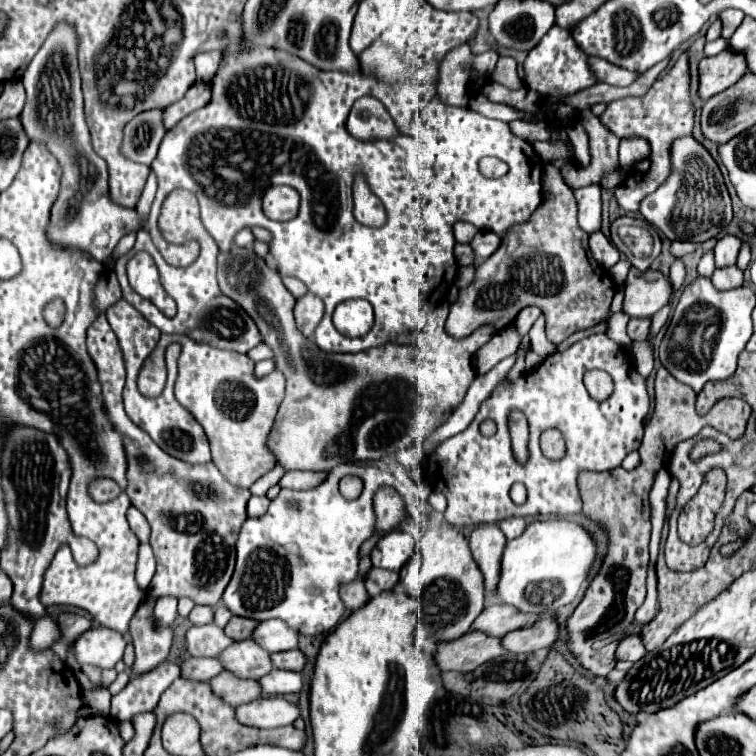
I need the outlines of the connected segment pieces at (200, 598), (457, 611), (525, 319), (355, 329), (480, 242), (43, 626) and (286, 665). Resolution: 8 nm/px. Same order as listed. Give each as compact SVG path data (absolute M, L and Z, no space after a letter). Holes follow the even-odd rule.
M104 269L94 287L94 307L98 317L88 327L86 347L98 369L102 385L104 409L112 427L122 435L126 459L128 459L128 497L132 505L142 511L152 527L150 545L156 555L156 575L150 583L152 597L190 597L198 605L214 607L220 603L222 593L232 577L236 561L236 539L246 515L246 503L250 499L248 489L240 489L228 483L214 463L190 465L164 453L138 425L134 425L122 405L124 389L124 361L120 357L118 339L106 321L106 309L122 298L122 291L112 269ZM182 515L182 533L178 527Z
M450 525L432 527L420 541L422 563L416 583L416 599L422 603L424 621L438 639L462 637L484 609L484 579L474 563L466 537Z
M526 307L526 309L522 309L522 311L518 313L518 317L516 317L516 327L518 327L520 335L526 335L526 333L530 331L530 327L532 327L534 321L538 319L538 315L540 315L540 309L538 309L538 307Z
M350 299L340 303L334 310L334 327L340 333L354 337L366 335L374 323L372 305L366 299Z
M478 231L472 239L472 251L476 255L476 261L478 259L488 259L500 245L500 237L492 231Z
M50 615L46 617L46 621L42 621L38 625L38 633L36 637L32 637L32 645L36 651L42 651L46 647L50 647L56 639L60 639L60 629L58 629L58 623L56 619L52 619Z
M300 649L292 651L282 651L282 653L272 653L272 665L276 669L288 669L288 671L302 671L306 663L306 657Z

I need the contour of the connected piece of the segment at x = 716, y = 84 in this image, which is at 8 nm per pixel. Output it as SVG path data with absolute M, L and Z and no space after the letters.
M722 51L714 57L704 57L698 65L698 73L698 95L702 101L708 101L716 93L722 93L732 87L746 73L746 57L740 53Z

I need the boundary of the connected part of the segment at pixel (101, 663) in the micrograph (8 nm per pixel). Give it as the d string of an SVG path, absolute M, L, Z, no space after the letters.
M98 625L76 639L76 657L80 665L88 663L102 669L112 669L122 659L126 643L126 637L118 631L108 631Z

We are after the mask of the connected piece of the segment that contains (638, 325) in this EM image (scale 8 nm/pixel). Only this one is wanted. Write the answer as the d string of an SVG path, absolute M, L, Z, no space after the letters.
M632 317L628 323L628 335L632 341L644 341L648 337L650 317Z

